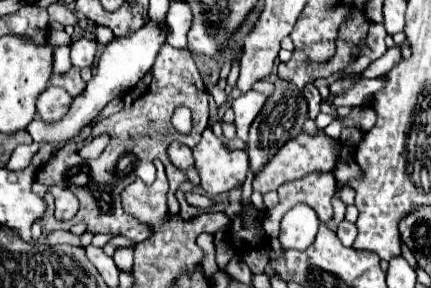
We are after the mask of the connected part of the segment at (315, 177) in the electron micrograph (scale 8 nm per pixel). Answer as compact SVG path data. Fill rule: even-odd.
M310 172L302 176L300 180L286 182L278 188L280 204L268 210L268 216L264 218L264 232L270 238L278 238L278 226L282 216L296 206L298 202L312 206L322 222L330 220L332 212L332 196L336 192L336 178L334 172Z

